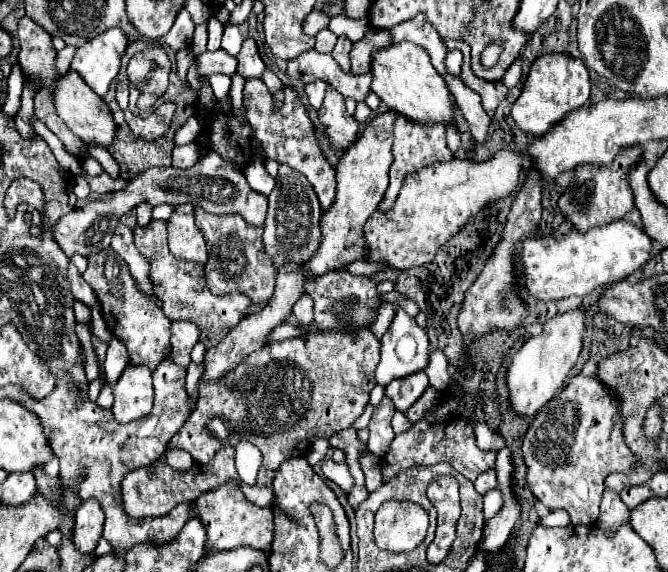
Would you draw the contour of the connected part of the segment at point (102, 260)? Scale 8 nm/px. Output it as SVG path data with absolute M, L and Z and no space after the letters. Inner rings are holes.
M104 248L102 252L88 256L88 268L84 272L84 280L94 288L100 304L104 320L110 332L120 338L130 354L132 364L144 364L154 370L162 360L164 352L170 348L170 318L162 312L162 306L150 296L142 294L136 280L132 278L128 264L118 258L112 248Z

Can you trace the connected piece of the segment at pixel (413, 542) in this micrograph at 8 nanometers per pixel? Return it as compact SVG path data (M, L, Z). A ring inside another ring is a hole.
M400 502L400 516L376 514L376 546L386 552L412 552L424 538L428 528L418 528L418 516L412 516L410 502ZM400 526L400 532L398 532Z

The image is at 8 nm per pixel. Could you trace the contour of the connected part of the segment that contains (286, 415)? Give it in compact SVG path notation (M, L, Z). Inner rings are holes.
M324 330L266 344L262 350L244 358L244 362L238 364L224 380L208 386L202 382L198 402L188 420L168 442L168 450L186 450L198 464L208 464L222 446L238 446L238 442L248 440L260 448L264 458L256 486L270 486L274 472L284 460L306 456L314 440L332 438L364 412L370 392L376 386L374 372L378 362L380 340L370 334L370 330L366 330L366 334L330 334L330 330Z

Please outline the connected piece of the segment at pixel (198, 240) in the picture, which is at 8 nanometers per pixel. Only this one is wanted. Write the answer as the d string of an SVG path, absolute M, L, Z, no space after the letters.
M192 204L176 206L174 214L168 218L168 242L170 242L170 252L176 258L198 264L208 262L208 246L194 222Z

